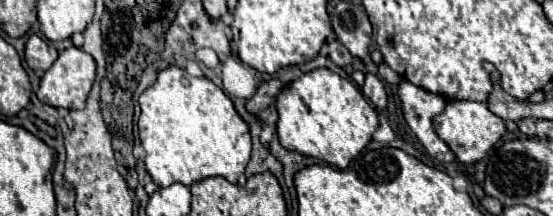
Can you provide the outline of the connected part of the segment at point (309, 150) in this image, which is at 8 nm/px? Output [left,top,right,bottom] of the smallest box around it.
[276,68,378,168]

